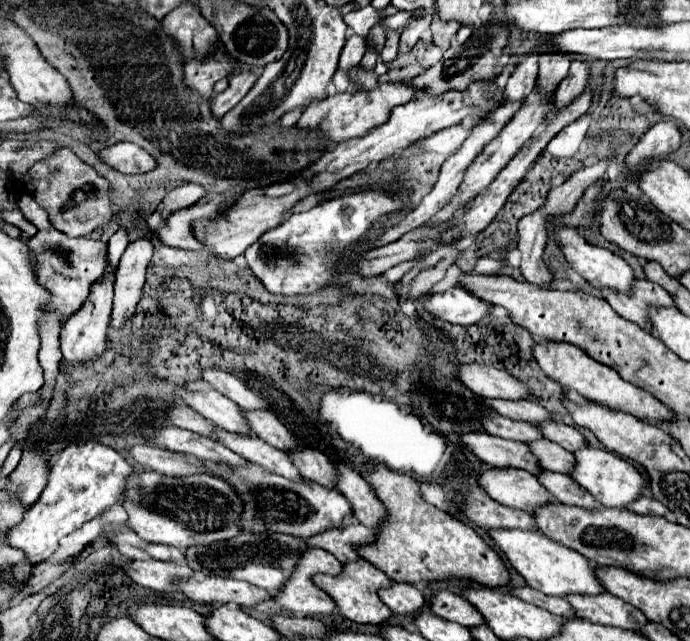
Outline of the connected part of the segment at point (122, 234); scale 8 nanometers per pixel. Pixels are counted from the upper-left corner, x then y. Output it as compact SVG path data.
M119 228L108 241L108 259L113 264L117 264L119 262L119 258L121 258L121 254L123 254L123 250L127 248L127 232L123 230L123 228Z

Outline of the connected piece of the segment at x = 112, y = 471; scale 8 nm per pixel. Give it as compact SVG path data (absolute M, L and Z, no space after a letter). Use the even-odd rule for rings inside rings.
M99 442L71 444L59 454L59 460L49 470L49 484L41 492L39 500L25 512L23 520L7 534L7 544L11 548L23 550L31 564L47 560L59 546L59 540L73 530L81 528L85 522L101 514L119 502L125 492L125 480L133 472L113 448Z

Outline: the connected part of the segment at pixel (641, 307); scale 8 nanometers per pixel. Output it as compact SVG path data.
M635 280L631 286L631 296L623 296L623 292L615 292L613 288L601 288L599 296L611 304L615 312L623 318L639 324L641 328L649 328L647 322L647 308L651 306L673 306L671 296L655 282L649 280Z

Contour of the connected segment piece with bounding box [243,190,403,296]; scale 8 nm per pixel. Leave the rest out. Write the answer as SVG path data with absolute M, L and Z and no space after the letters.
M367 190L325 200L307 212L285 216L279 226L267 230L255 244L251 244L251 248L247 248L243 256L253 276L269 292L283 296L313 294L329 286L333 278L331 270L335 266L335 260L343 258L345 246L361 238L381 216L401 208L401 192L383 190Z

